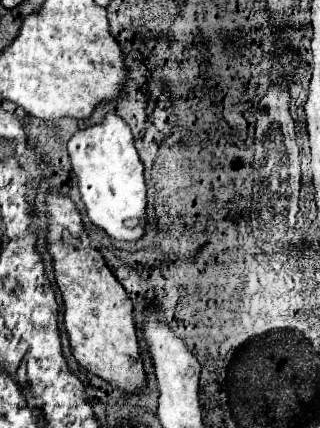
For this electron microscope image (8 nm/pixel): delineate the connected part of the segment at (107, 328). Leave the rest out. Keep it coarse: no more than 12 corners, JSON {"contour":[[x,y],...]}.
{"contour":[[48,190],[46,250],[74,358],[144,386],[132,302],[70,196]]}

